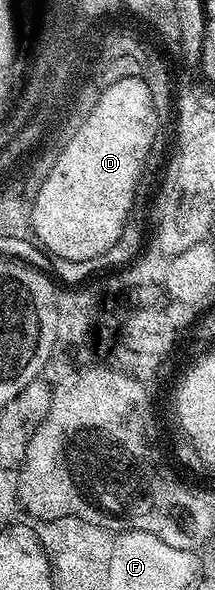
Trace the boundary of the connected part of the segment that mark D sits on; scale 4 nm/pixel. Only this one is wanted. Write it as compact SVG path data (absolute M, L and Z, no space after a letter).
M130 77L106 87L97 105L83 116L74 137L61 149L35 197L31 198L32 232L35 240L40 240L52 252L53 258L90 260L101 257L118 243L124 224L131 217L128 205L137 204L136 173L140 173L140 161L145 161L144 153L151 157L157 144L156 105L148 83L140 77Z

